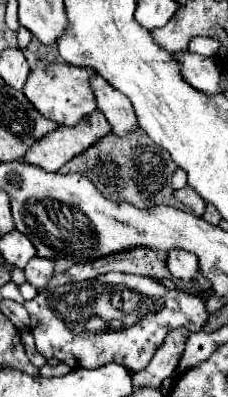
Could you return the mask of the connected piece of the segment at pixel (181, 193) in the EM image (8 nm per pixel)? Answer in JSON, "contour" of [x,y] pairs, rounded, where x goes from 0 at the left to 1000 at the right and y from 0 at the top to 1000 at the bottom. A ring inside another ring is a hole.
{"contour":[[[838,469],[768,479],[768,499],[785,509],[803,509],[820,524],[838,524],[855,544],[890,544],[890,534],[899,534],[899,504],[864,484],[846,484]]]}

